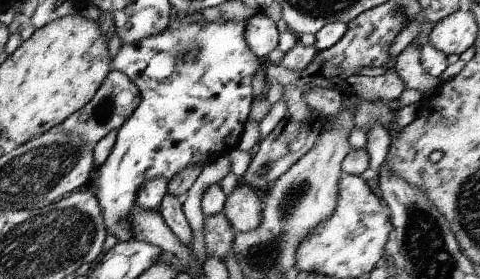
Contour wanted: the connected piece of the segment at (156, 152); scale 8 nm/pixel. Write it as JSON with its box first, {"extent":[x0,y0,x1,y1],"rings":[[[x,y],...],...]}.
{"extent":[91,18,264,243],"rings":[[[205,18],[203,22],[193,23],[180,23],[177,29],[169,30],[165,29],[163,33],[157,33],[157,35],[151,35],[151,37],[145,37],[137,43],[129,43],[129,45],[121,45],[119,53],[115,59],[113,59],[114,70],[121,71],[137,85],[140,95],[140,103],[131,113],[131,117],[123,123],[123,126],[118,130],[119,136],[116,138],[116,146],[112,150],[112,154],[105,161],[105,164],[101,166],[97,171],[97,177],[91,183],[93,189],[97,189],[97,197],[100,197],[100,208],[104,213],[105,229],[109,231],[111,237],[115,237],[119,243],[129,243],[133,241],[133,231],[131,231],[131,211],[133,207],[138,204],[137,191],[147,183],[147,181],[153,181],[153,179],[173,179],[177,176],[177,173],[181,173],[183,169],[189,169],[191,165],[207,165],[221,157],[221,155],[231,154],[239,145],[239,140],[245,124],[248,121],[249,112],[253,103],[253,88],[252,79],[259,69],[259,65],[264,65],[261,59],[257,58],[247,45],[245,41],[245,27],[247,27],[247,20],[223,20],[223,21],[209,21]]]}

